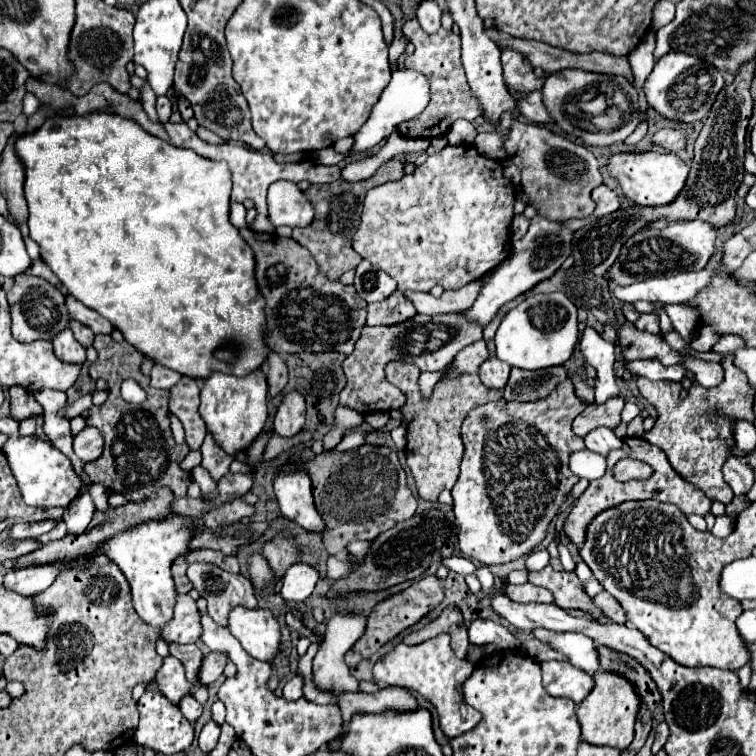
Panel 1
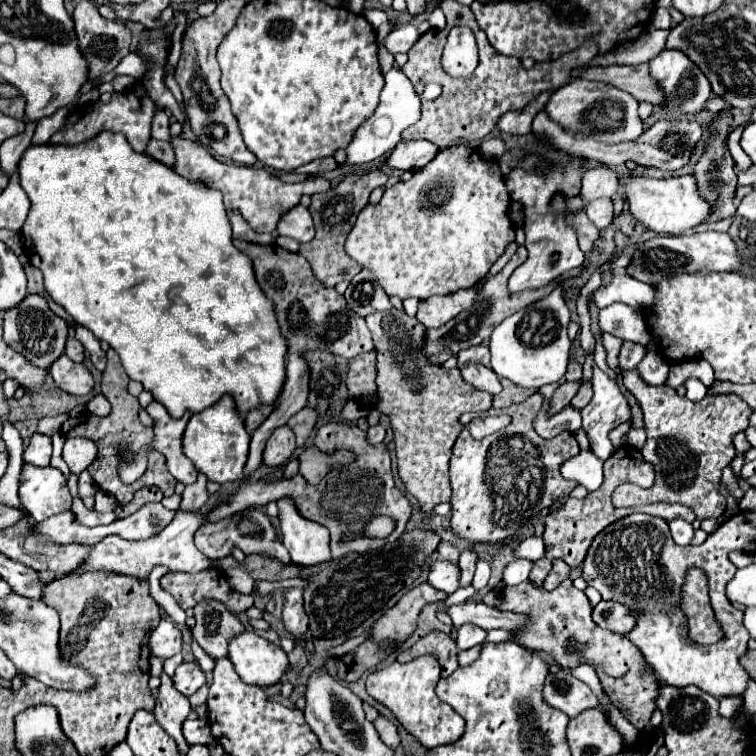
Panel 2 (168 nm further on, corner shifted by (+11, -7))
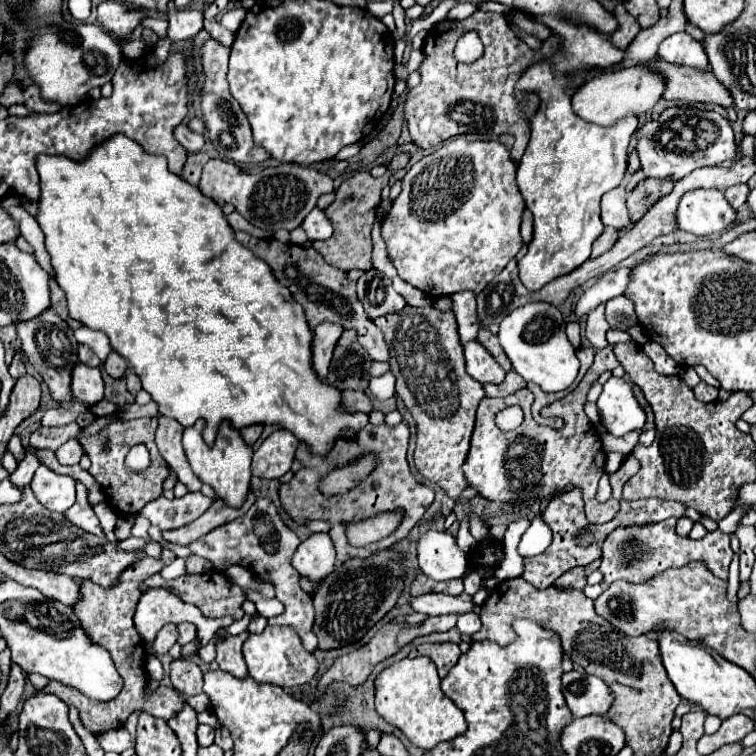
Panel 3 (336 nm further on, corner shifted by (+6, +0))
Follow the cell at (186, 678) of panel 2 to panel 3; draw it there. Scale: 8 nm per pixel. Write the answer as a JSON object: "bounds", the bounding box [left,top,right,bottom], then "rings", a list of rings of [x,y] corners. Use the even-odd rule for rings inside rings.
{"bounds":[170,658,204,696],"rings":[[[190,658],[172,660],[172,664],[170,664],[170,680],[172,680],[172,686],[180,694],[184,694],[184,696],[200,694],[202,692],[202,682],[204,682],[202,678],[204,678],[204,672]]]}

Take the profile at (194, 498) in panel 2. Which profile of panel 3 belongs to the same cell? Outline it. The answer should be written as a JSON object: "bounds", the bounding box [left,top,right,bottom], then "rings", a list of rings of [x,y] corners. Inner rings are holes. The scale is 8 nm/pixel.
{"bounds":[138,492,212,532],"rings":[[[188,492],[186,496],[174,500],[166,500],[164,496],[160,496],[158,500],[146,504],[146,508],[142,508],[142,512],[138,514],[148,518],[152,526],[158,526],[164,532],[164,530],[174,530],[184,524],[190,524],[202,512],[206,512],[210,504],[212,498],[204,496],[202,492]]]}

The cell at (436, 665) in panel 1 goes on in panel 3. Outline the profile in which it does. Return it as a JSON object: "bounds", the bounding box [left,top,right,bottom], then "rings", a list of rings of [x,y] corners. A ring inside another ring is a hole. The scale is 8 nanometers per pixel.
{"bounds":[376,656,466,750],"rings":[[[426,656],[404,658],[384,668],[376,676],[376,710],[392,726],[400,728],[410,742],[422,750],[430,750],[444,740],[452,740],[458,734],[466,732],[464,712],[440,690],[440,676],[434,668],[434,662]]]}

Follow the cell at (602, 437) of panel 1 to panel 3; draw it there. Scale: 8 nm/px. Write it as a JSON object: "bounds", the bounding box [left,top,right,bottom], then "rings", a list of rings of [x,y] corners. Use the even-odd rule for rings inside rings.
{"bounds":[596,376,646,436],"rings":[[[610,376],[596,404],[602,426],[612,436],[624,436],[634,428],[642,428],[646,422],[646,414],[624,378]]]}

